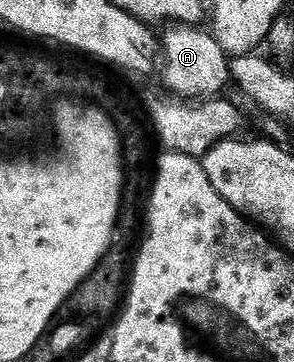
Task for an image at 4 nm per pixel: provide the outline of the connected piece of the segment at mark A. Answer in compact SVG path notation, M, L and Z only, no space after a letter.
M172 23L171 28L167 28L161 32L161 72L163 68L163 80L167 83L168 93L174 94L176 97L198 102L201 100L210 100L218 97L232 83L231 78L231 60L226 50L219 45L218 39L210 31L206 32L206 27L192 26L190 24Z

